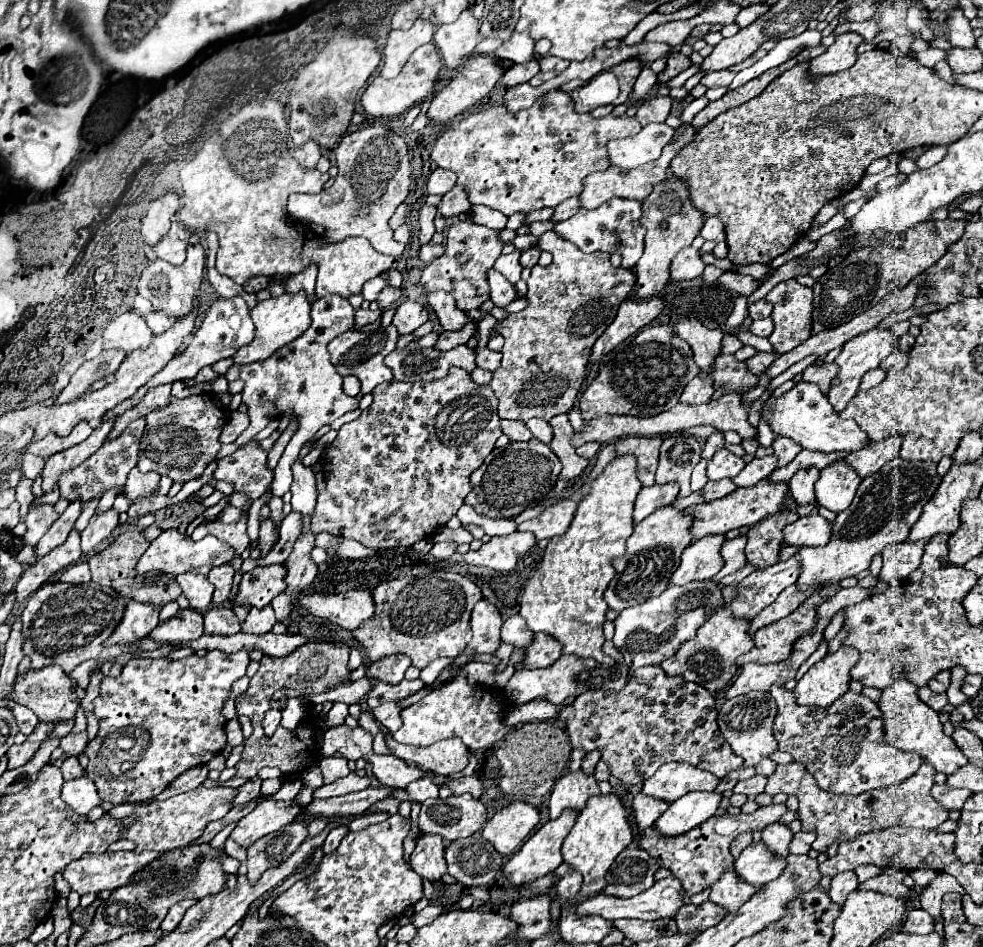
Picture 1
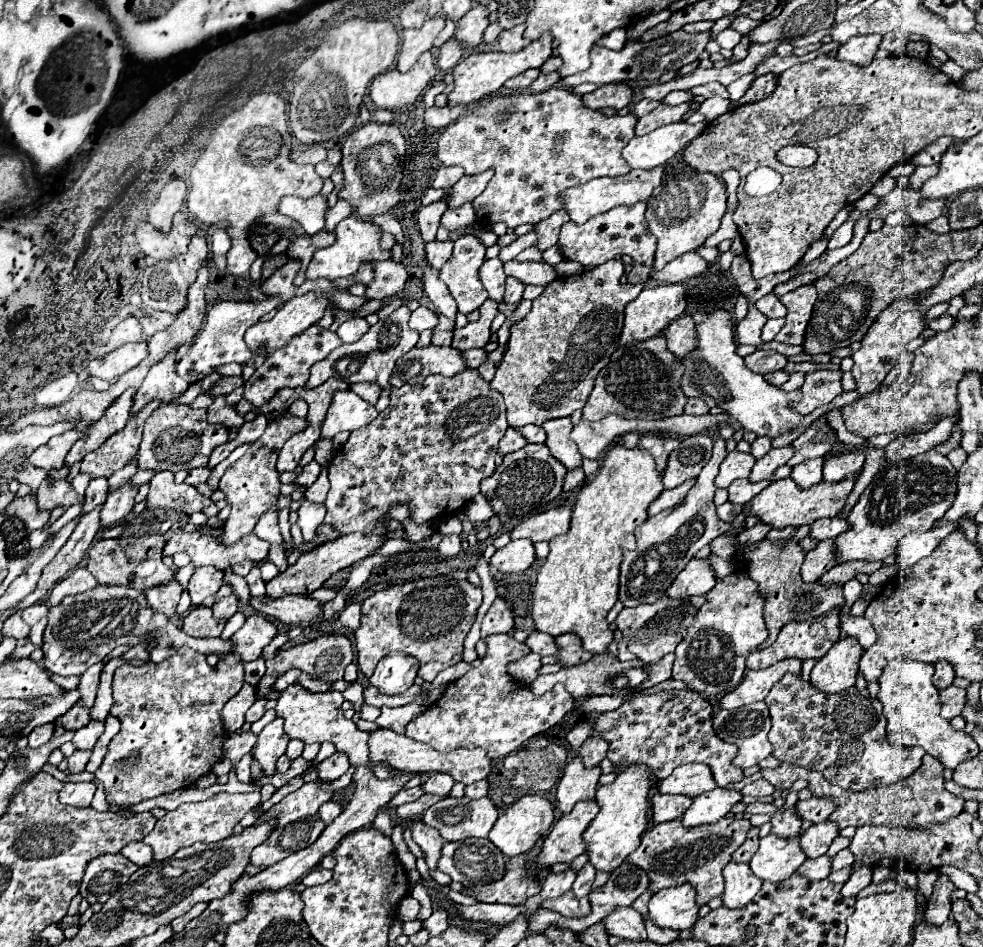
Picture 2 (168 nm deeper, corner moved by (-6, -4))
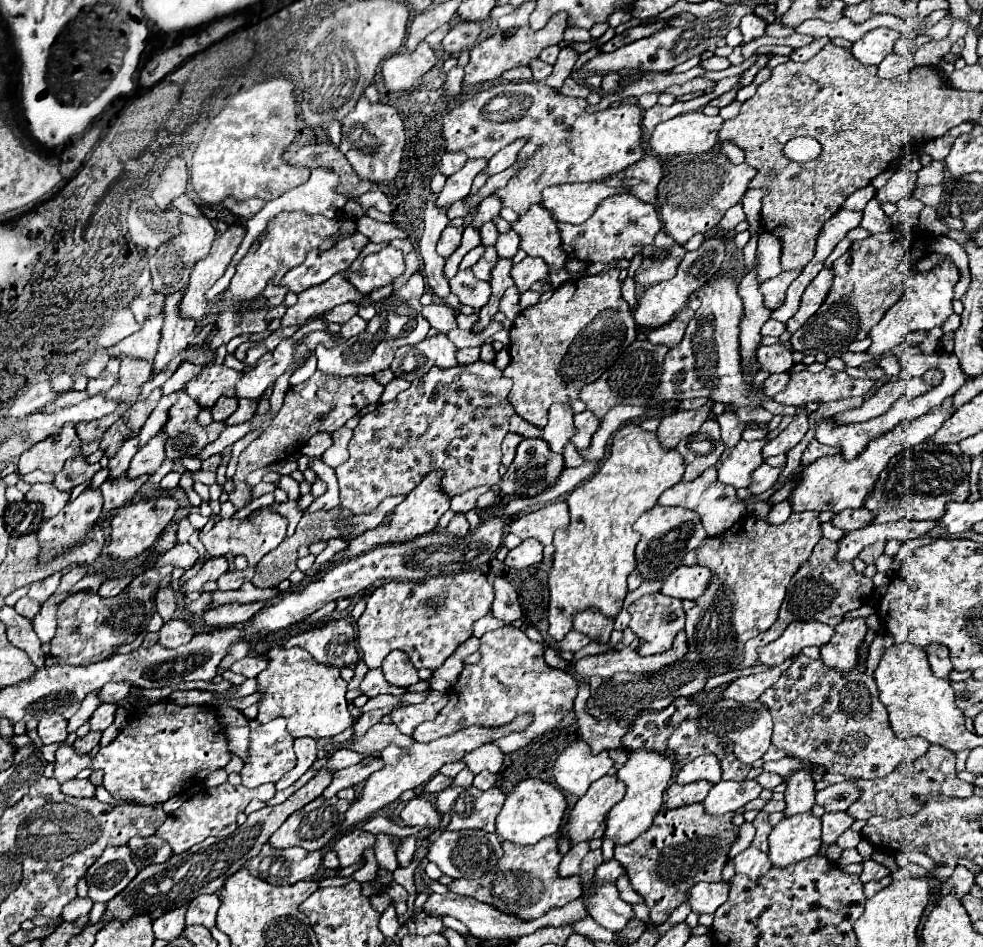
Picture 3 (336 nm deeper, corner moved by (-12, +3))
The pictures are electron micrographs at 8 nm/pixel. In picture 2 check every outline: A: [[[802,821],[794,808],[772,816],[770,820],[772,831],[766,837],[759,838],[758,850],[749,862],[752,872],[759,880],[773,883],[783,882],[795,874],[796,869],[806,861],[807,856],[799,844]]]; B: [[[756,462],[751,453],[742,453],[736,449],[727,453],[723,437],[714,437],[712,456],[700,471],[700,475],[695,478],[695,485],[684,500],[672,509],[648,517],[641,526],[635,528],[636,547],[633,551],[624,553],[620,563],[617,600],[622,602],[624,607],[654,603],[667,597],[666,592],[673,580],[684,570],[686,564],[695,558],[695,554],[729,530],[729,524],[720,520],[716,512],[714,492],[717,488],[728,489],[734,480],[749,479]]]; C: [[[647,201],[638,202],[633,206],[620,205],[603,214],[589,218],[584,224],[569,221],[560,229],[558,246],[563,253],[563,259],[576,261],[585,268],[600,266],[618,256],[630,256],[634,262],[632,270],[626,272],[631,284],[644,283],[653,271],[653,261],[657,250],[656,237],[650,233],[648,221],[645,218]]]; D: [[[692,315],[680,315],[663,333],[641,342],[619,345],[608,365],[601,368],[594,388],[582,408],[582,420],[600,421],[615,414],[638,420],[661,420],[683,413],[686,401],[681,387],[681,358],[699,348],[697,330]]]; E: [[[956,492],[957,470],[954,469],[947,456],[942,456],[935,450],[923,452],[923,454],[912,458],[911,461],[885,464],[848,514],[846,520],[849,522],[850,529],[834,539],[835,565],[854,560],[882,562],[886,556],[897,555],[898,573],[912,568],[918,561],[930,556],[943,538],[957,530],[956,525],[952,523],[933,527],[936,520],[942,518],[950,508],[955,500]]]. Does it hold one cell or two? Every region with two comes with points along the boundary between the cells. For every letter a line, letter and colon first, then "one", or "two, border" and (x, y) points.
A: two, border (771, 833), (785, 839), (798, 838)
B: two, border (727, 453), (719, 464), (714, 478), (714, 483), (717, 487)
C: one
D: two, border (663, 333), (667, 348), (680, 359)
E: two, border (933, 527), (922, 532), (914, 531), (908, 533), (897, 544), (896, 554)

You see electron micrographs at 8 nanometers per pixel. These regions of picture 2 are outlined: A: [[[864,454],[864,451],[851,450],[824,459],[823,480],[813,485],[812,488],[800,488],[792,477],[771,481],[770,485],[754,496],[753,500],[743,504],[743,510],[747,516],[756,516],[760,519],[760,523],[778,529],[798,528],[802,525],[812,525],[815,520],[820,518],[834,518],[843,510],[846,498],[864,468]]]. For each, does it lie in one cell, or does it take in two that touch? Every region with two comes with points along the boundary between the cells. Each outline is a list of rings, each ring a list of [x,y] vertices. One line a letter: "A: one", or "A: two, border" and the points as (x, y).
A: two, border (856, 477), (847, 476), (835, 483), (828, 483), (823, 480)

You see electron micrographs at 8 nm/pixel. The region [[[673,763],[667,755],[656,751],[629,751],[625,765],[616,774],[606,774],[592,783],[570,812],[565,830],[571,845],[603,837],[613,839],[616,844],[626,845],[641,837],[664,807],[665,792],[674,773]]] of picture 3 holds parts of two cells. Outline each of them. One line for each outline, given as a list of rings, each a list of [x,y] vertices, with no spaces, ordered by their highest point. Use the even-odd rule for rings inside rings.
[[[645,749],[629,751],[625,765],[616,773],[618,780],[625,783],[626,793],[607,814],[605,838],[613,839],[616,844],[626,845],[641,837],[642,833],[652,826],[654,817],[664,807],[665,792],[674,773],[673,763],[674,761],[667,755],[656,751]]]
[[[606,774],[592,783],[586,794],[577,801],[565,825],[571,845],[603,838],[607,814],[622,800],[625,793],[625,783],[618,780],[616,774]]]

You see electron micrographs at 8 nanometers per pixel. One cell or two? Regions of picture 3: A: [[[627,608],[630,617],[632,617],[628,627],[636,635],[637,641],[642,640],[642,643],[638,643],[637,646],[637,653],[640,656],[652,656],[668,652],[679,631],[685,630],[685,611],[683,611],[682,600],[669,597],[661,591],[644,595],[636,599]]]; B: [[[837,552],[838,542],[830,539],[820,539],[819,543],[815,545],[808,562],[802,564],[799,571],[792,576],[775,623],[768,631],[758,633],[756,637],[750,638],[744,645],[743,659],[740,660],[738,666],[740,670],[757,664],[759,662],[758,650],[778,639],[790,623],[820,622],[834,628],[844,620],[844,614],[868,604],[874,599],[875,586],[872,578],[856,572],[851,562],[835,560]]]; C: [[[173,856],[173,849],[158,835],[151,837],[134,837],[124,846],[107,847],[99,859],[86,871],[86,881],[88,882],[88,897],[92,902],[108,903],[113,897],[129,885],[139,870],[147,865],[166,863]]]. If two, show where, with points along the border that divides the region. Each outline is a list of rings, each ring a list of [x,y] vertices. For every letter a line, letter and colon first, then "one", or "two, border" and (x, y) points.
A: one
B: one
C: two, border (127, 845), (131, 860), (138, 870)

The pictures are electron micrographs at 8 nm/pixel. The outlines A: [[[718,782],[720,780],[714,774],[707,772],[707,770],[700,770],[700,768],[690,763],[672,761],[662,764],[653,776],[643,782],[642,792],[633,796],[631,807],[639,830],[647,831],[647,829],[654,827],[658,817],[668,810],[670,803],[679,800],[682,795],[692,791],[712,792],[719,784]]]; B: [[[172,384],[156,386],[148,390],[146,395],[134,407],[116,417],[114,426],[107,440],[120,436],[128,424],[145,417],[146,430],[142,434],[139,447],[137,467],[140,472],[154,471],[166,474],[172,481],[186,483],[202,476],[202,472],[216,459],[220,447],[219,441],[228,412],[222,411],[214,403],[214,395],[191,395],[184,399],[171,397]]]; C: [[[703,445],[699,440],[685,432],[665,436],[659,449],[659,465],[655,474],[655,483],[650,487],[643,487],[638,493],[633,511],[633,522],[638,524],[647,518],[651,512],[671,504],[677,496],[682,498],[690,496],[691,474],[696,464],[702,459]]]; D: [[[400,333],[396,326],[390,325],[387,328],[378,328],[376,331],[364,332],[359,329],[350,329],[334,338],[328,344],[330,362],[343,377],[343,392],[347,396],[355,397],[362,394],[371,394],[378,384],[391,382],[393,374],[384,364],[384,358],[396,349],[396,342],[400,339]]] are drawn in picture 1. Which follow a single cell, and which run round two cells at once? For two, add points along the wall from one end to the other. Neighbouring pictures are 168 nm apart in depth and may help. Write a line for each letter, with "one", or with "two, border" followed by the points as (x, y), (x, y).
A: two, border (641, 793), (664, 799), (669, 803)
B: two, border (171, 397), (163, 407), (152, 409), (144, 416)
C: two, border (654, 483), (662, 484), (675, 481), (678, 484), (679, 495)
D: two, border (343, 377), (350, 374), (353, 375), (360, 382), (361, 391)

